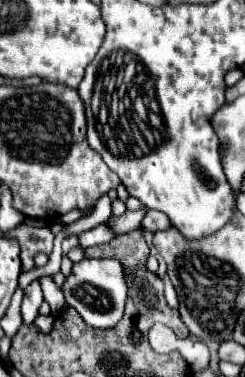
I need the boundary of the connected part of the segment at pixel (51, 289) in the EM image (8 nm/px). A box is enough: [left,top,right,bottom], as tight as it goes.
[39,276,65,316]

